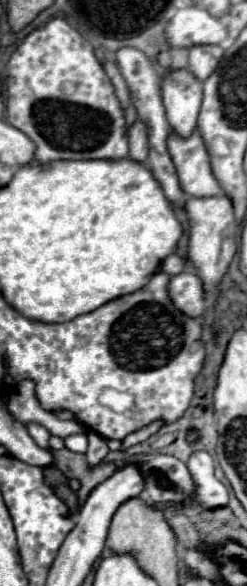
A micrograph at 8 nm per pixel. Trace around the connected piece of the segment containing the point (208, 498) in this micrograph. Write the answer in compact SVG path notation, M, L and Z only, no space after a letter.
M194 451L186 461L194 481L190 503L154 503L164 513L186 513L188 509L216 509L228 503L226 487L214 477L214 459L206 451Z

